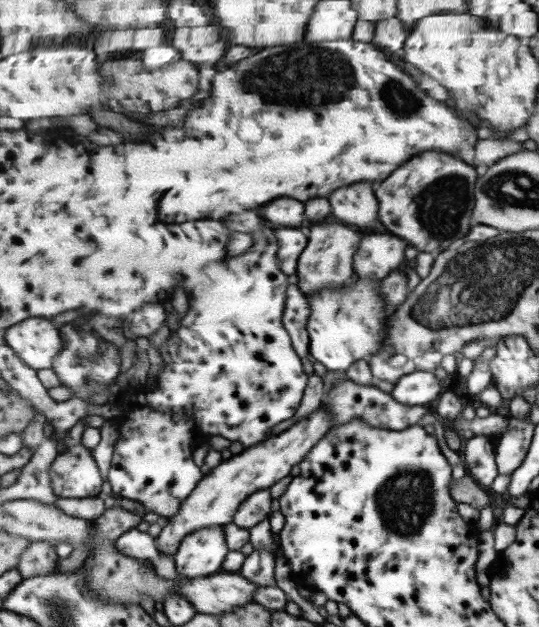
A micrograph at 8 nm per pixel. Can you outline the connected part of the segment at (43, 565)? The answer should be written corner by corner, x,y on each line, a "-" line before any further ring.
34,542
22,552
17,566
23,578
34,578
52,574
59,567
61,558
58,556
55,545
50,542

